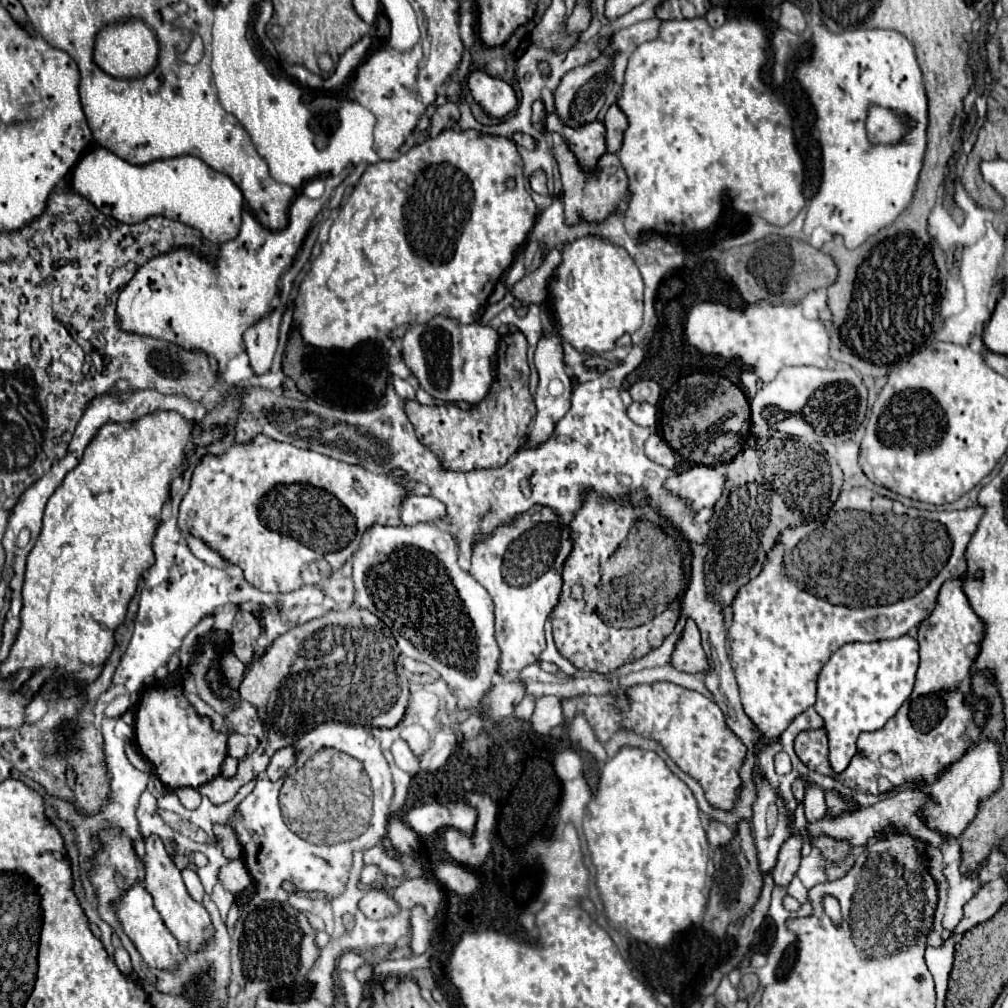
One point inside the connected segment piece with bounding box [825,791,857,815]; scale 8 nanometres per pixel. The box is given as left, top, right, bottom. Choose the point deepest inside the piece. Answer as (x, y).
(837, 804)

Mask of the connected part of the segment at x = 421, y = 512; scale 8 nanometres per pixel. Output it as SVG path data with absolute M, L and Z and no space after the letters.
M407 493L401 501L401 521L405 525L415 525L419 521L435 521L445 515L445 505L431 495Z

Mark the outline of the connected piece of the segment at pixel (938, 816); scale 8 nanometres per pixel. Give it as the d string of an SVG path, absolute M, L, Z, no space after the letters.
M979 741L971 751L967 751L957 763L953 763L945 775L931 783L925 793L937 799L937 805L927 805L925 815L929 817L929 827L937 827L943 835L957 837L973 821L977 805L981 799L989 797L1001 785L1001 761L999 747L991 741Z

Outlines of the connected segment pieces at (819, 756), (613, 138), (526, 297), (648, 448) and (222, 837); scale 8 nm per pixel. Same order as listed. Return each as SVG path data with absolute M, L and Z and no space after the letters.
M823 727L801 731L794 741L794 750L805 765L829 765L827 731Z
M611 105L605 115L605 127L607 127L607 151L617 153L623 139L623 129L627 127L627 117L617 105Z
M550 249L545 255L545 261L541 263L539 269L535 269L535 273L525 275L521 281L517 281L509 291L515 299L519 299L521 303L543 303L547 297L547 279L551 277L551 273L555 271L562 261L561 252L558 249Z
M657 433L649 435L649 439L645 441L645 455L647 455L651 461L663 465L665 469L673 469L673 467L675 467L675 453L673 453L673 449L671 449L671 447L667 445L667 441L665 441L663 437L659 437Z
M215 825L213 831L215 831L217 845L221 847L223 855L225 855L229 861L239 859L239 857L241 857L241 847L239 847L239 843L237 843L237 839L235 839L233 829L227 827L227 825Z

